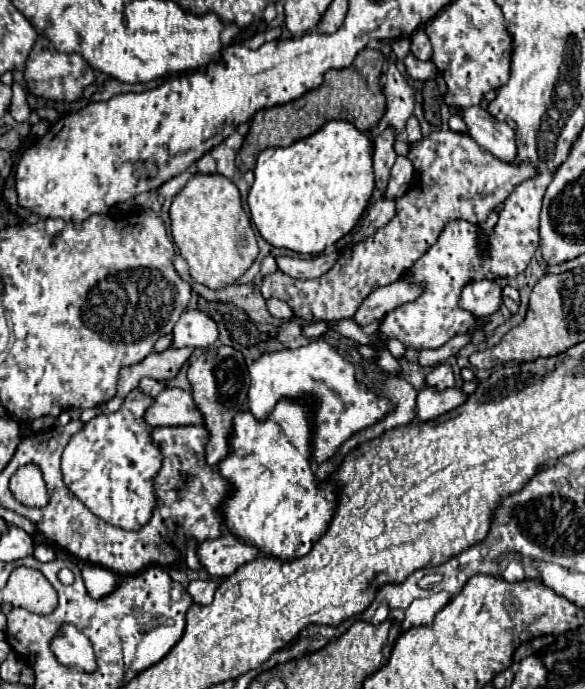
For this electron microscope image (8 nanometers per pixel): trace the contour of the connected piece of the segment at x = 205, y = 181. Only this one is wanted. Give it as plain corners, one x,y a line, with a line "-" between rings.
195,175
173,199
171,209
171,235
189,265
189,275
213,291
233,285
257,259
257,241
245,215
239,189
221,175

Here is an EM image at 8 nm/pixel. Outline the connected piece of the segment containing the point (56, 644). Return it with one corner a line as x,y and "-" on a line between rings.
63,623
49,645
61,665
71,665
85,673
97,671
97,659
95,659
93,645
89,637
83,635
75,625

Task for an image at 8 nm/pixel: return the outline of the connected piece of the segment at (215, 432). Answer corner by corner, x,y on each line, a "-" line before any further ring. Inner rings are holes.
233,347
209,349
189,365
187,379
191,383
193,401
203,415
203,425
209,431
205,445
205,463
215,465
227,455
227,429
231,429
233,417
243,409
243,403
247,399
247,365
241,351

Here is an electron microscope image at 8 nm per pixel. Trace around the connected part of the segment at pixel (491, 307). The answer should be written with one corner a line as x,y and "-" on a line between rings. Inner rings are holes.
489,279
467,283
459,295
459,307
475,317
487,317
499,309
501,287

